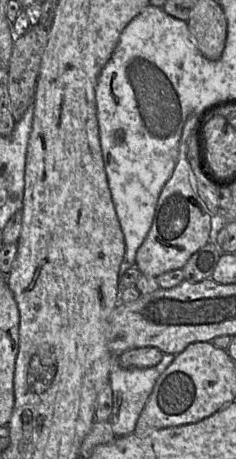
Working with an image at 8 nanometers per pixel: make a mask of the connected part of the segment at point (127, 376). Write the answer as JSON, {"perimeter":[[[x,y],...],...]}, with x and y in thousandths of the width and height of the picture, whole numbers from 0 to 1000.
{"perimeter":[[[695,771],[686,784],[653,800],[530,804],[504,793],[504,778],[479,778],[466,837],[479,850],[479,889],[466,922],[492,952],[568,943],[593,902],[644,856],[678,817],[737,786],[750,773]]]}

